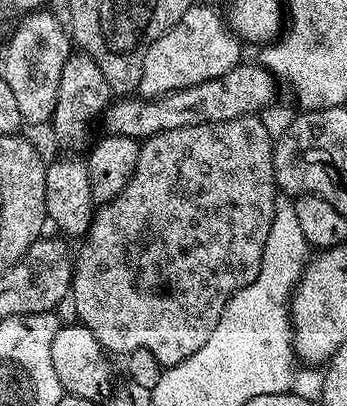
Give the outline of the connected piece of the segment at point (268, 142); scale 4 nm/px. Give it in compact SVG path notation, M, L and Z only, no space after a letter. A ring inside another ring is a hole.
M245 115L238 119L219 121L213 125L195 125L194 127L178 127L174 131L162 131L158 135L147 138L140 146L138 163L134 167L132 177L122 187L120 194L113 201L103 202L95 210L92 226L83 238L84 246L74 257L72 271L72 287L70 302L76 308L79 324L94 331L94 339L109 354L127 355L145 349L158 359L162 367L182 363L182 359L190 359L210 335L214 335L214 327L218 327L218 319L222 319L222 311L226 303L242 287L254 283L258 271L262 267L262 251L266 247L266 235L270 235L276 217L276 197L278 190L276 180L272 177L272 146L274 133L260 122L256 115Z

